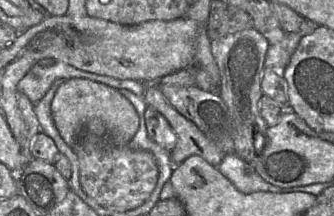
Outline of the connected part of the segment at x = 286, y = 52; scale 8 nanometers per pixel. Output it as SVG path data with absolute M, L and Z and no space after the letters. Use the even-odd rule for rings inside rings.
M305 19L298 32L288 32L283 40L277 44L269 44L265 57L264 67L279 71L283 75L283 70L288 65L293 52L296 50L300 40L312 33L317 25Z

